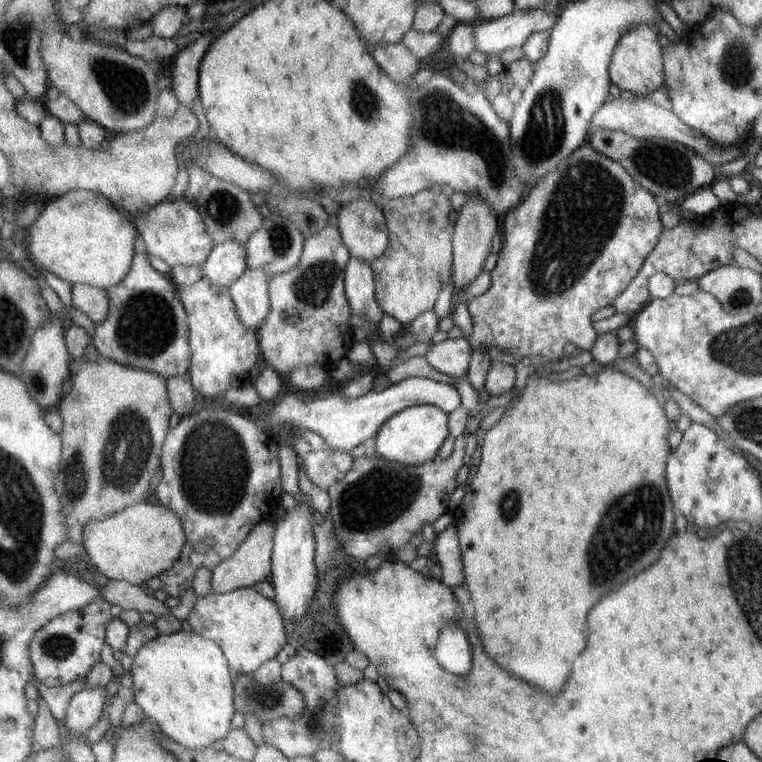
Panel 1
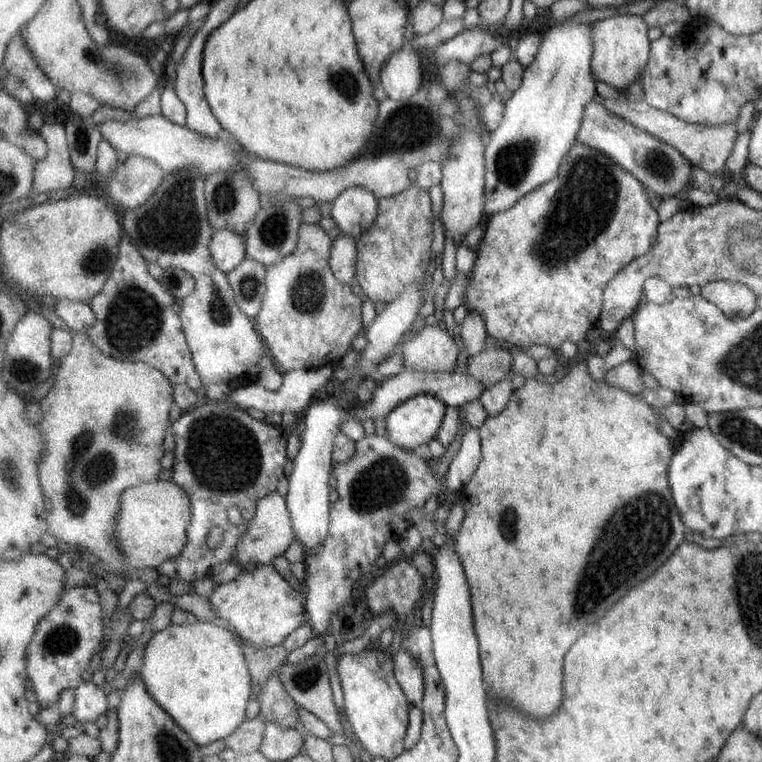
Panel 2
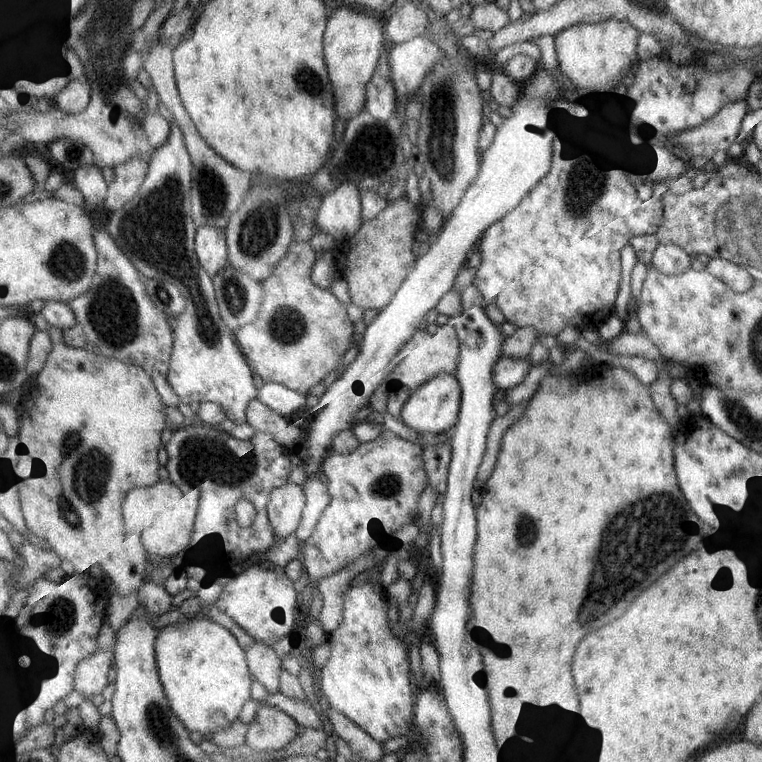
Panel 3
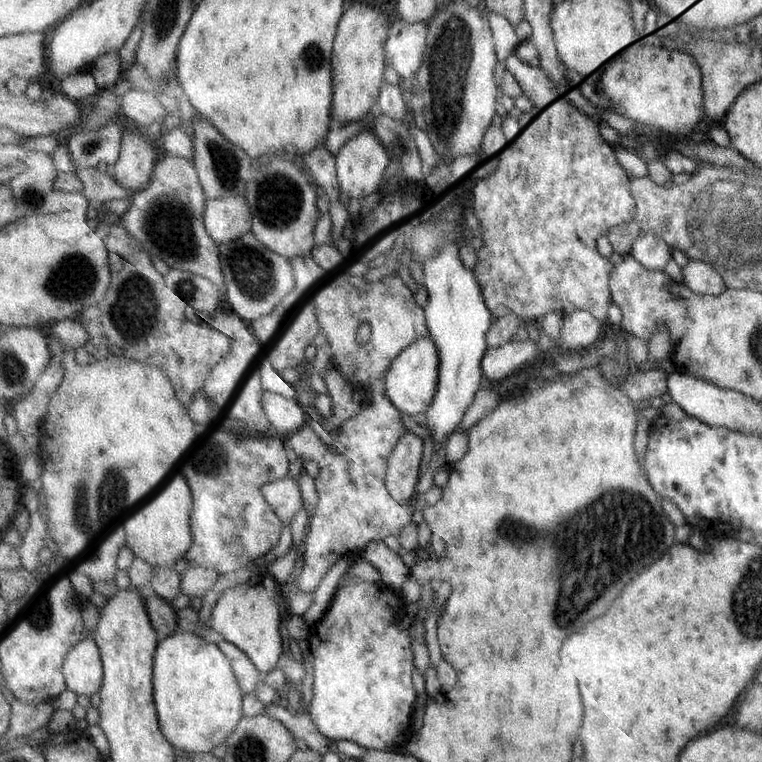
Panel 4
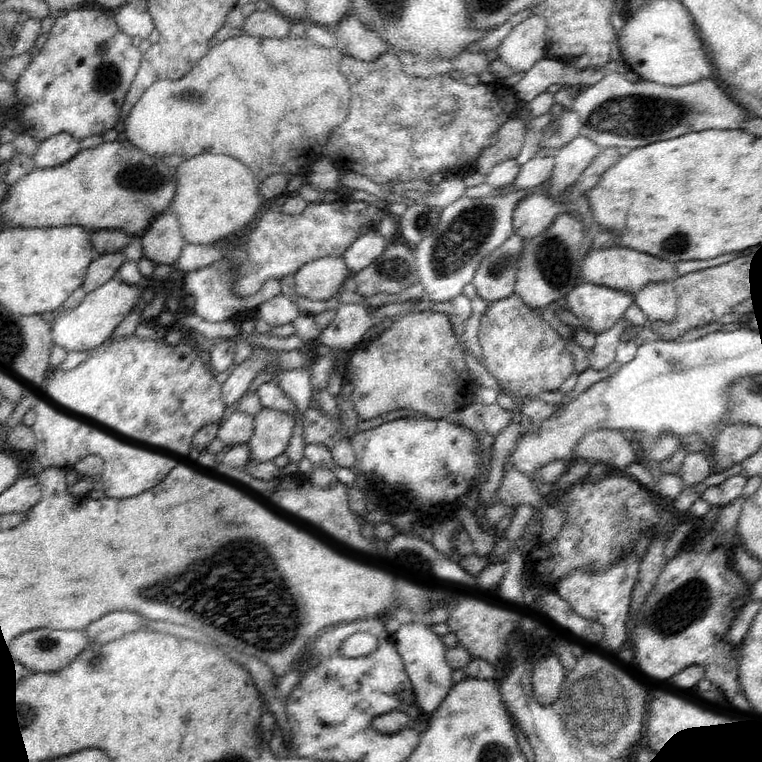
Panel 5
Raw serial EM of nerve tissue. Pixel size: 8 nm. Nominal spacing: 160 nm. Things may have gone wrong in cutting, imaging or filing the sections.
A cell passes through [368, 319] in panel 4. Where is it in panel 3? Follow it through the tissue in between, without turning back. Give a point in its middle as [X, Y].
[438, 350]

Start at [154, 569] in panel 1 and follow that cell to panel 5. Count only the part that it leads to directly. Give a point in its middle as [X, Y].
[215, 197]

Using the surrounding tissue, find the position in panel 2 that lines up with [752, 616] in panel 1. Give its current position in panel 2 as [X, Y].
[751, 621]

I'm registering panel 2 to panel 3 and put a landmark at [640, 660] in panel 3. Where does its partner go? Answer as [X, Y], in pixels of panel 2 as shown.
[628, 671]

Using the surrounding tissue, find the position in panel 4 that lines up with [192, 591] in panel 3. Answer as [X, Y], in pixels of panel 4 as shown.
[184, 605]

